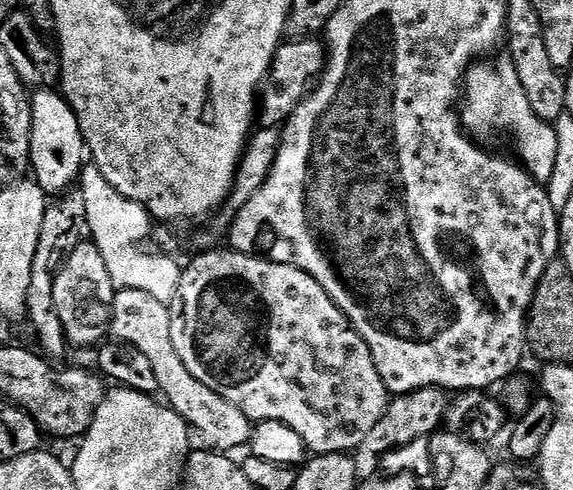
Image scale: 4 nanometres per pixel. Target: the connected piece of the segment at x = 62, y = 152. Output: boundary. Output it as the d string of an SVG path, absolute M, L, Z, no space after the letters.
M39 88L31 94L31 115L30 173L33 180L48 196L66 194L80 181L85 165L85 143L75 110L62 93L51 88Z

